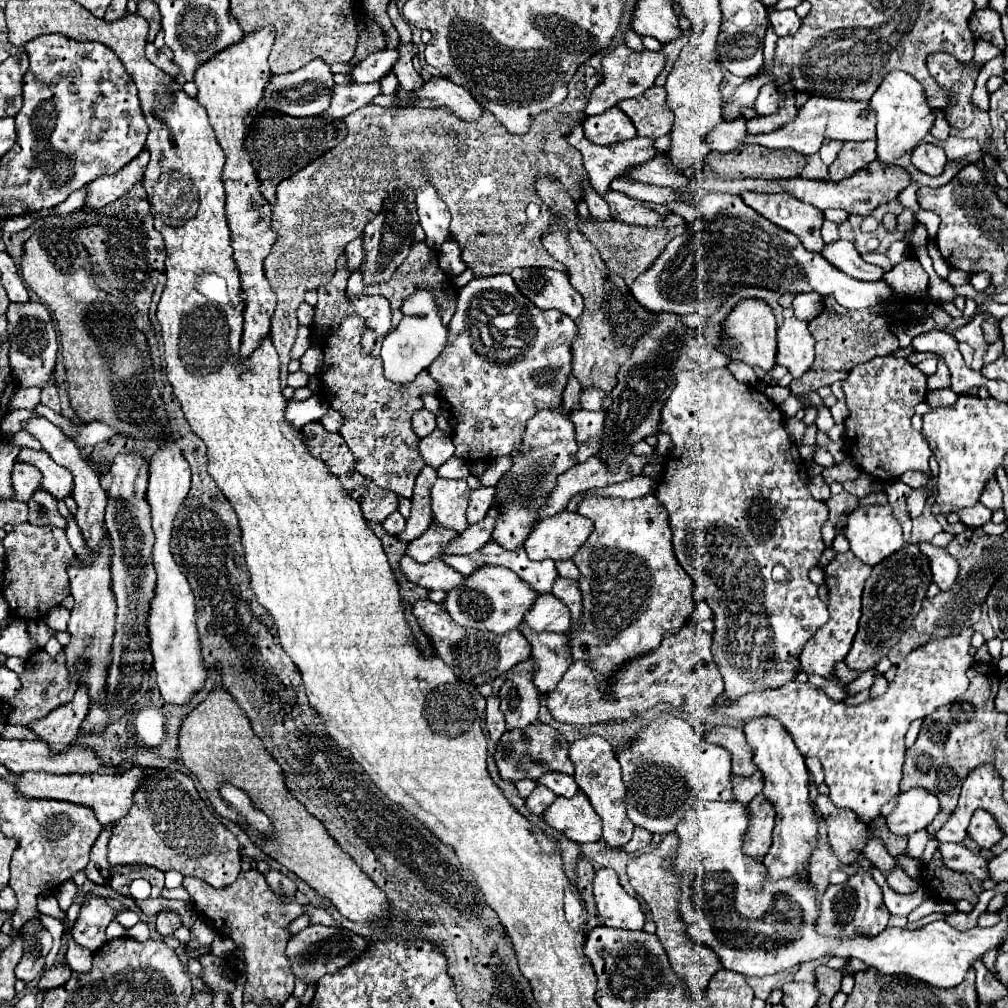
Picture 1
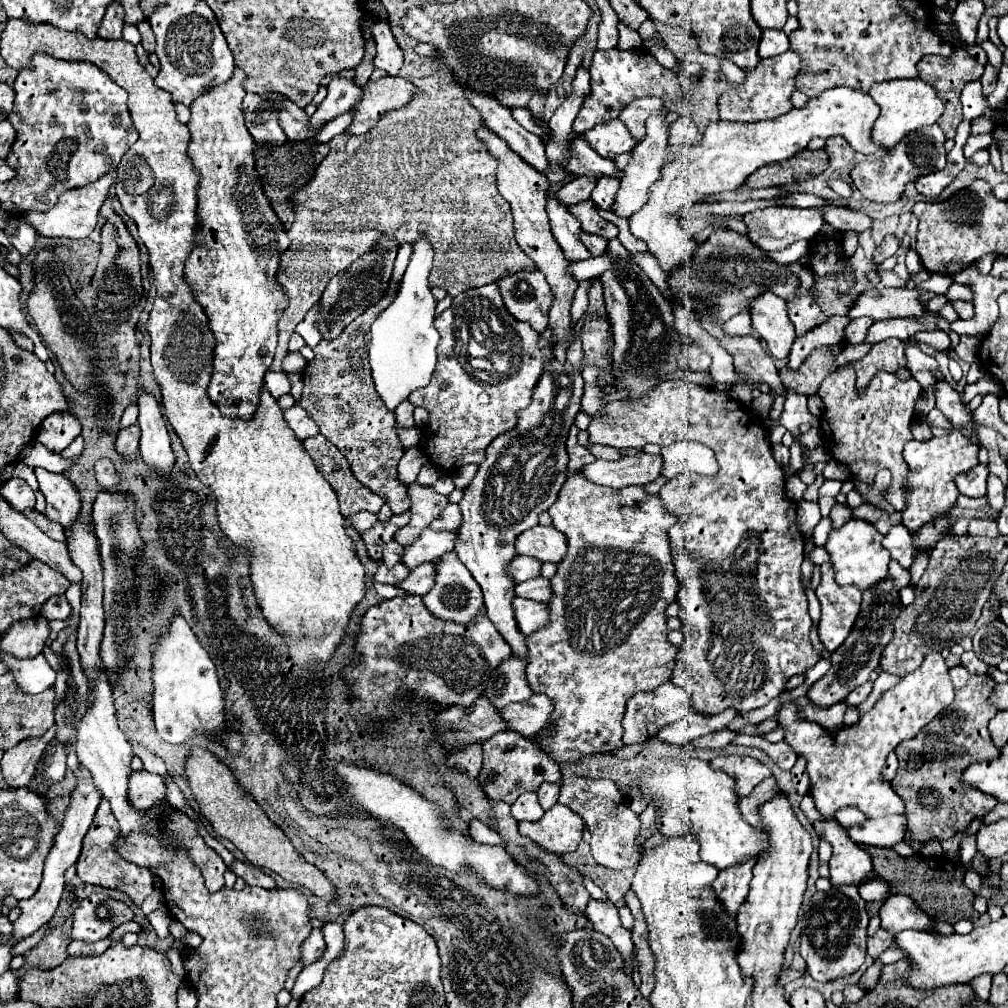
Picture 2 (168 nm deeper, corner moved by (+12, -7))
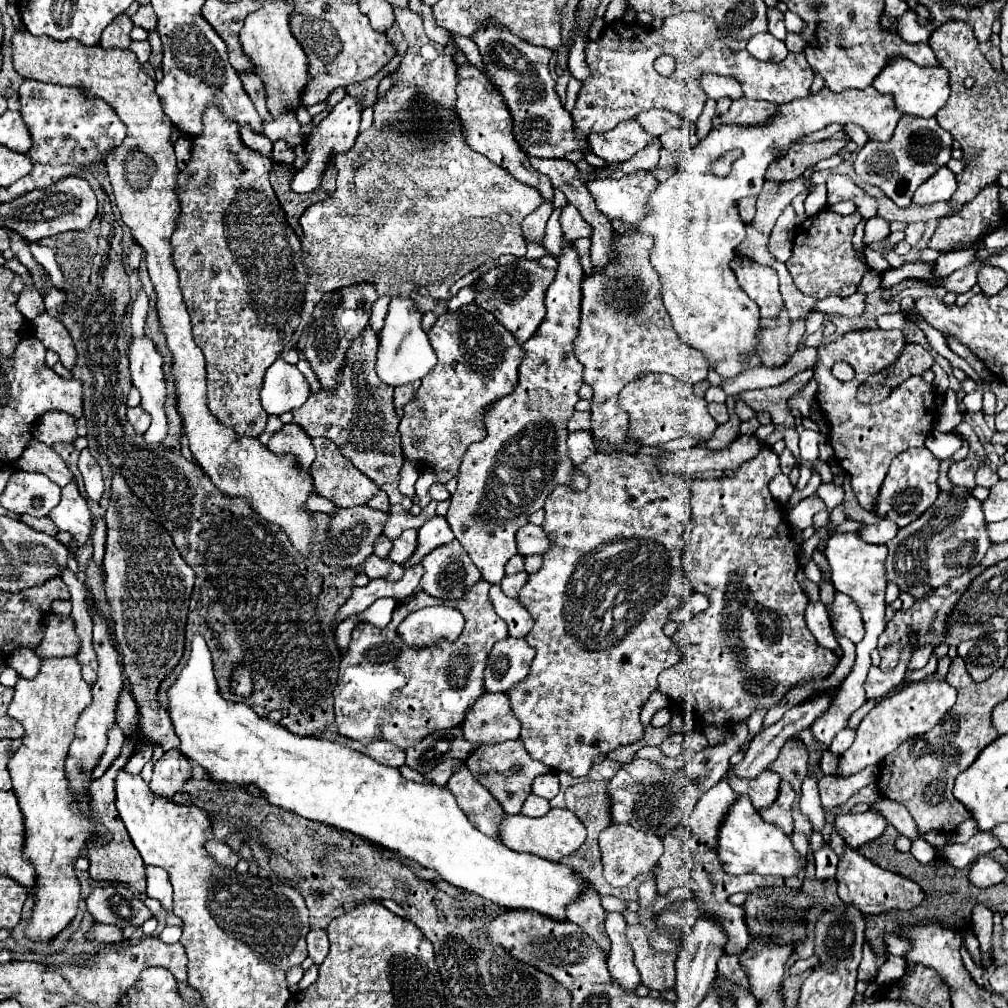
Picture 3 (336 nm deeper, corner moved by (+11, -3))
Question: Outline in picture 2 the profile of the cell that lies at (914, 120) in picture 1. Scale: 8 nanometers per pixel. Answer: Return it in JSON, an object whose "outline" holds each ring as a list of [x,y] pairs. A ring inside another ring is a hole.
{"outline":[[[892,79],[892,81],[876,83],[870,89],[870,97],[880,105],[880,117],[874,123],[872,135],[882,149],[900,143],[908,133],[916,129],[934,125],[944,113],[944,103],[936,95],[936,89],[922,79]]]}

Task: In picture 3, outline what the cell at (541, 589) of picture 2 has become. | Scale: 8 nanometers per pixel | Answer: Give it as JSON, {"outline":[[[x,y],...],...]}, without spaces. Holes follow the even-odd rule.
{"outline":[[[521,571],[521,573],[515,573],[515,575],[507,575],[507,577],[503,577],[503,581],[501,581],[501,589],[503,589],[505,595],[517,599],[517,597],[519,597],[519,591],[521,591],[523,585],[527,583],[527,579],[529,579],[529,573],[527,573],[527,571]]]}

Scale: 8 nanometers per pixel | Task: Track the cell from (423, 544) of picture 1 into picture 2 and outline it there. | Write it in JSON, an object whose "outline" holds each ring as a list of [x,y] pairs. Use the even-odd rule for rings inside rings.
{"outline":[[[390,541],[388,545],[384,545],[384,553],[382,553],[382,563],[392,569],[396,563],[400,563],[400,557],[402,557],[402,551],[404,547],[398,545],[396,541]]]}

